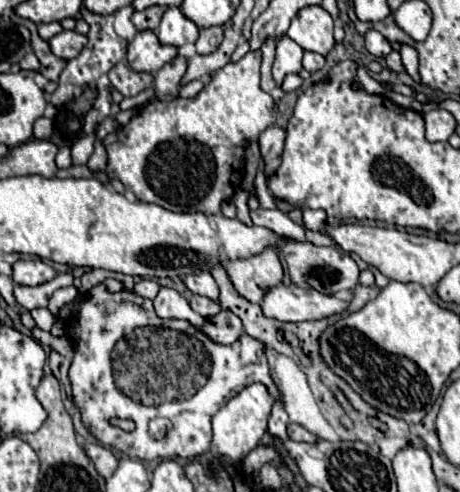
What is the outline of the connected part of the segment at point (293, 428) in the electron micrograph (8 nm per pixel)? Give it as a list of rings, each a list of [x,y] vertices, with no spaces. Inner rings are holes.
[[[289,424],[287,426],[287,434],[291,440],[295,442],[309,442],[309,444],[315,444],[319,442],[319,438],[315,434],[311,434],[307,428],[303,428],[301,424]]]

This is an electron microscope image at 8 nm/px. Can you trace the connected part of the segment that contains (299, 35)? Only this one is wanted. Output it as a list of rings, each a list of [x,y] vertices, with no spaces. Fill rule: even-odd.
[[[321,6],[301,8],[291,20],[287,36],[293,38],[303,50],[327,56],[335,46],[333,18]]]

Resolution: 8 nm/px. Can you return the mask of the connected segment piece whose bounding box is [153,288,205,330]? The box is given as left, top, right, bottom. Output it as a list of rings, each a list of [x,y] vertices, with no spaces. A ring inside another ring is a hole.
[[[161,288],[157,298],[153,300],[153,306],[155,306],[155,314],[163,320],[169,320],[169,318],[179,318],[179,320],[187,320],[191,322],[197,330],[203,326],[205,318],[197,312],[191,310],[189,302],[173,288]]]

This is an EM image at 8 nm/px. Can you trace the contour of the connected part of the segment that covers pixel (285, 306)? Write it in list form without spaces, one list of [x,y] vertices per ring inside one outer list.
[[[277,284],[265,290],[261,310],[267,318],[279,322],[305,322],[319,320],[333,314],[341,314],[347,302],[335,296],[323,296],[321,292],[311,292],[311,288]]]

